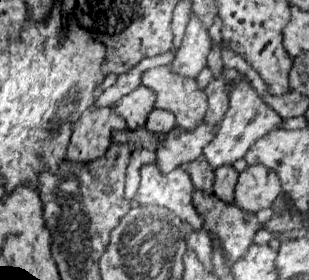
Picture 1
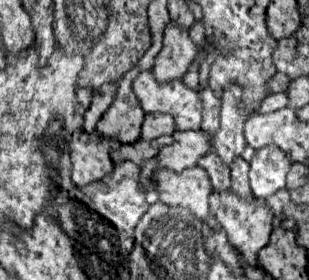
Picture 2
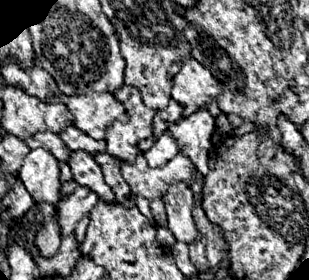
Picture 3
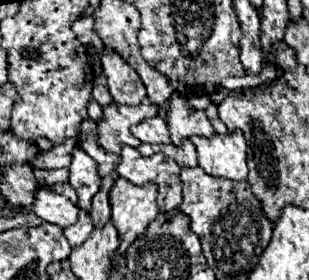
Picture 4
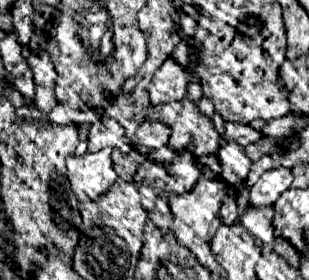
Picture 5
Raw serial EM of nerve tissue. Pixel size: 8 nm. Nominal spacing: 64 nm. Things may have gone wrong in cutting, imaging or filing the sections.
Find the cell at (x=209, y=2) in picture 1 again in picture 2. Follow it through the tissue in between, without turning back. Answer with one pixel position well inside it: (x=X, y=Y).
(x=180, y=12)

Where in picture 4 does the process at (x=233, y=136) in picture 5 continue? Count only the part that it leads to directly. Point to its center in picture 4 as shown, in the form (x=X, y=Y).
(x=60, y=156)

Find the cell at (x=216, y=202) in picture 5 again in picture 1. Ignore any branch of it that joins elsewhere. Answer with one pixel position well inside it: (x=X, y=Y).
(x=176, y=192)

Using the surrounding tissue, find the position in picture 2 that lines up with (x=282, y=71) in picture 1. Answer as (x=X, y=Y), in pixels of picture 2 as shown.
(x=266, y=53)

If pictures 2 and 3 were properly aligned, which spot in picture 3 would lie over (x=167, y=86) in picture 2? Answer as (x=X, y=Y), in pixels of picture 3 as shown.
(x=172, y=191)

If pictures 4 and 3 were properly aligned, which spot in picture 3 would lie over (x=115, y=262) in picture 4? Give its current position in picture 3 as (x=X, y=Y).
(x=43, y=87)

